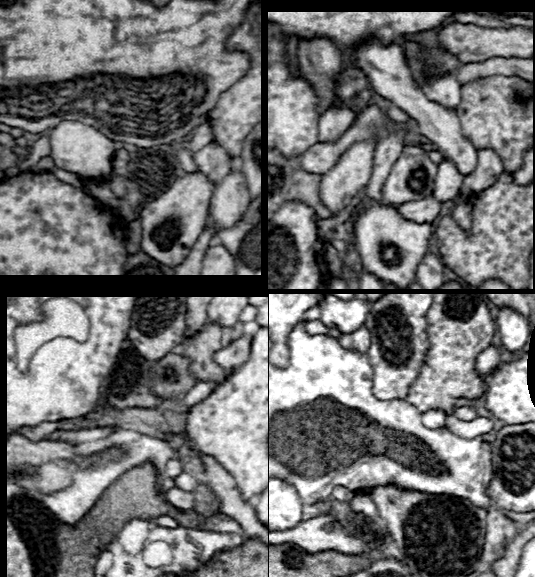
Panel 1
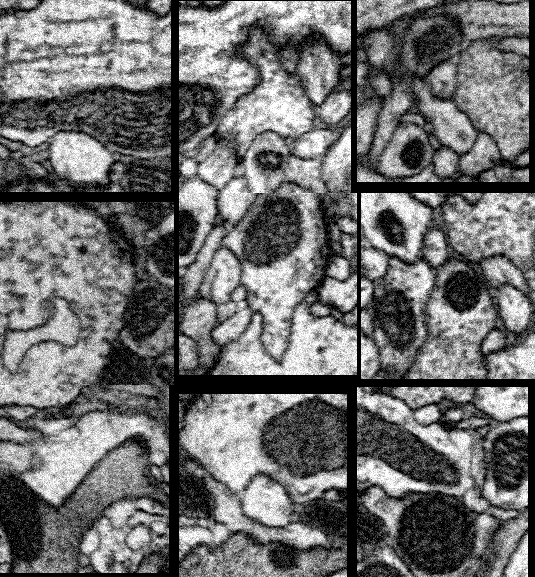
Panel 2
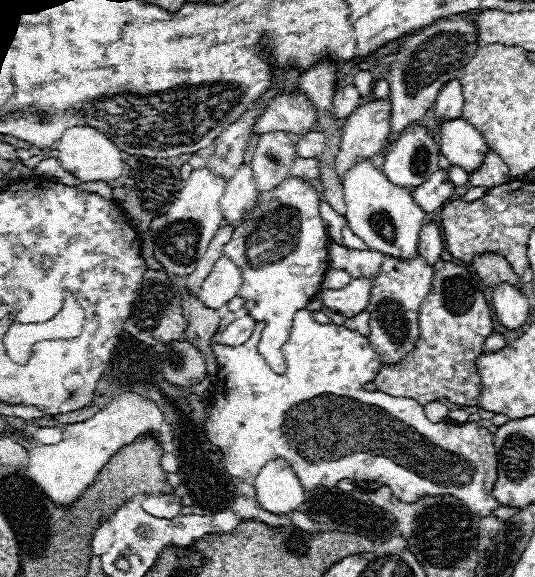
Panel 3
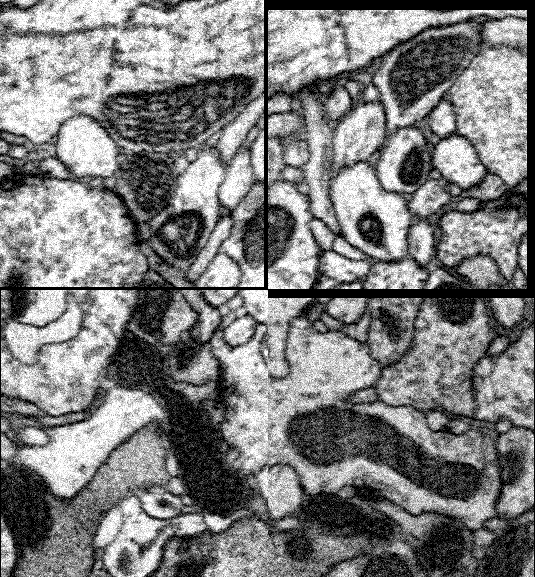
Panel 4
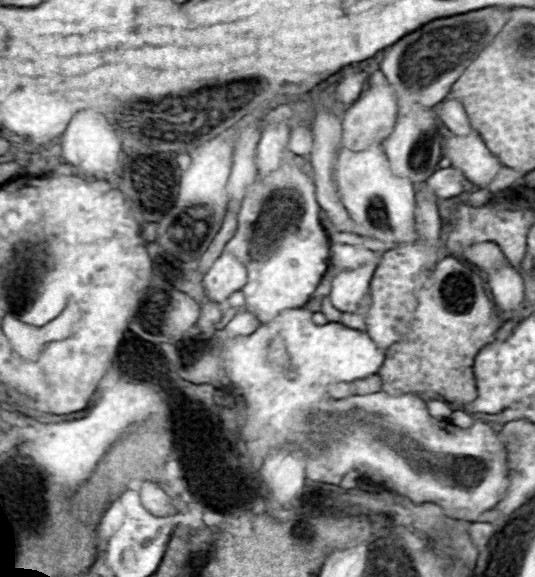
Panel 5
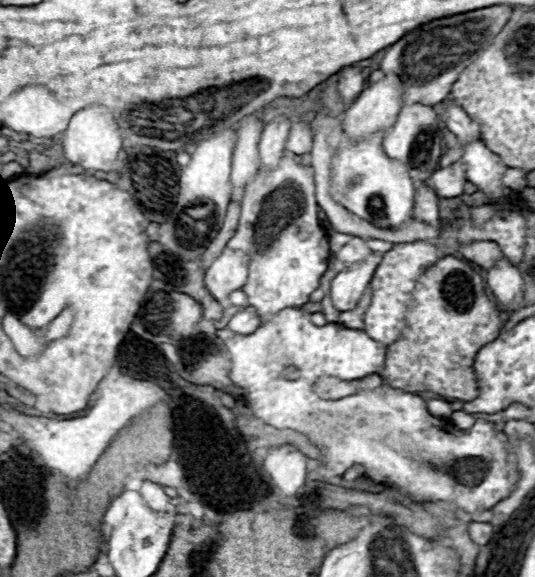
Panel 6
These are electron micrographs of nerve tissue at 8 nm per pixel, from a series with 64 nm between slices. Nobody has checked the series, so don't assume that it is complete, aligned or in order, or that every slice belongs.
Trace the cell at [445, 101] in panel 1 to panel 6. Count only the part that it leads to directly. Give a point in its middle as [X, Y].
[468, 131]

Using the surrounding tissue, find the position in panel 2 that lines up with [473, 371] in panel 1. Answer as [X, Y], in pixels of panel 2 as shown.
[475, 360]

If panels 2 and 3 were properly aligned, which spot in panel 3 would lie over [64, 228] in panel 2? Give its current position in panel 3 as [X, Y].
[68, 218]

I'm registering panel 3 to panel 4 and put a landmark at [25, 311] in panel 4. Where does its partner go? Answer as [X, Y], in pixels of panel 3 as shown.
[24, 310]

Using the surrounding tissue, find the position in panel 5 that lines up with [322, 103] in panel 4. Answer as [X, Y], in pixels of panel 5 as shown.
[331, 93]

